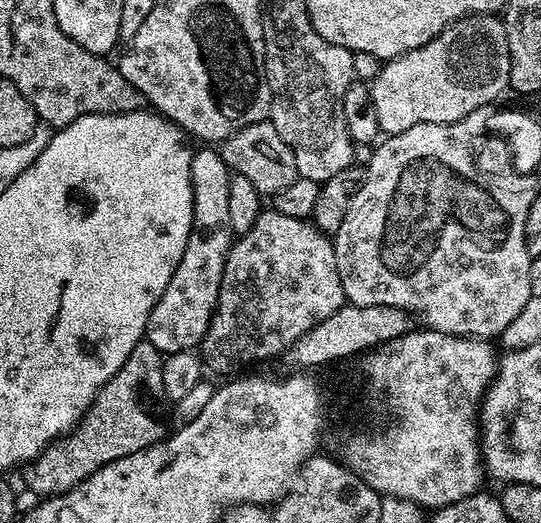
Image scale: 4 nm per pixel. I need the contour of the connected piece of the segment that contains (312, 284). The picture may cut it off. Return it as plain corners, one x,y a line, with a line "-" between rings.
275,210
261,211
258,222
250,226
245,236
239,237
228,251
226,266
222,270
222,286
210,326
198,345
198,355
203,367
212,372
236,374
247,364
268,360
271,356
283,357
302,334
318,322
330,318
346,301
342,282
338,278
336,245
329,233
321,232
311,219
290,218

